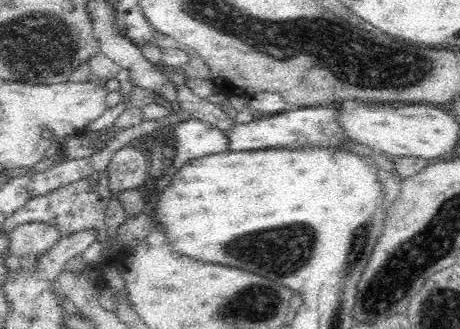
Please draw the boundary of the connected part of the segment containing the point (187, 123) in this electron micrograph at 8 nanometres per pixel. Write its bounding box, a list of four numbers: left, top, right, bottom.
[170,117,228,167]

